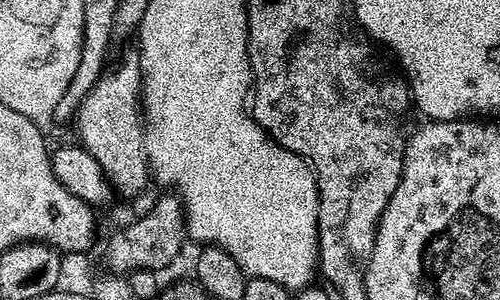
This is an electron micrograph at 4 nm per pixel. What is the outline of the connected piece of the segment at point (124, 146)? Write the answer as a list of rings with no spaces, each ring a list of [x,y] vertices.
[[[136,53],[129,54],[113,71],[105,72],[94,85],[82,106],[77,110],[75,127],[80,145],[84,146],[95,160],[99,160],[99,168],[107,176],[118,195],[137,194],[145,185],[150,185],[149,159],[145,157],[145,128],[143,125],[143,111],[141,108],[141,64]]]

